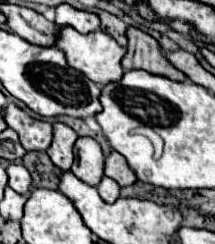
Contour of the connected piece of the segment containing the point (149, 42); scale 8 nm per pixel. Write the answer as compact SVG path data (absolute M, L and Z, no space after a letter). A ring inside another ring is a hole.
M128 27L126 37L128 37L128 53L122 59L124 69L144 69L156 75L178 79L178 81L188 79L180 69L176 69L166 59L162 45L152 35L140 31L138 27Z

